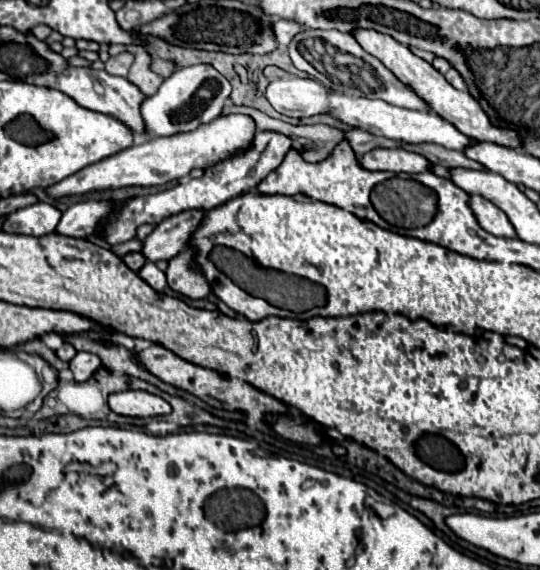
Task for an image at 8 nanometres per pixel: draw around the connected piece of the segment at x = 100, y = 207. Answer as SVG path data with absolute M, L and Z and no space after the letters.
M82 201L72 207L68 207L62 213L62 219L56 227L56 233L66 237L90 237L96 233L100 219L110 215L110 211L116 207L116 203L106 201Z

